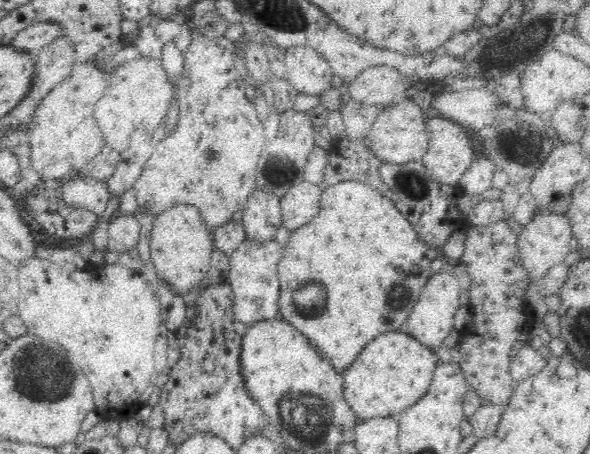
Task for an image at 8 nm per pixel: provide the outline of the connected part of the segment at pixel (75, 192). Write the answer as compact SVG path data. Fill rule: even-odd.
M94 178L70 180L59 187L60 199L76 208L84 208L107 216L111 213L107 183Z

